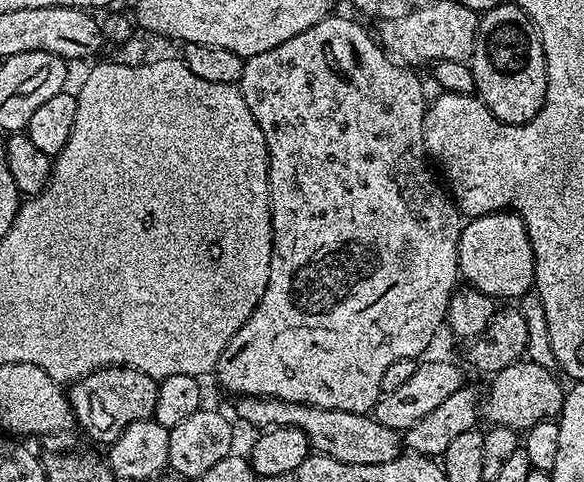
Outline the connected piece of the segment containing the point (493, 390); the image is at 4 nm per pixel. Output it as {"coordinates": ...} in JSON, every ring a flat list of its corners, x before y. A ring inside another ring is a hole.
{"coordinates":[[527,360,502,368,502,372,491,375,488,394,486,390,483,395,483,417,488,417,492,426,505,426,517,432,526,432,539,422,559,419,566,390,560,387,556,376,553,371]]}

